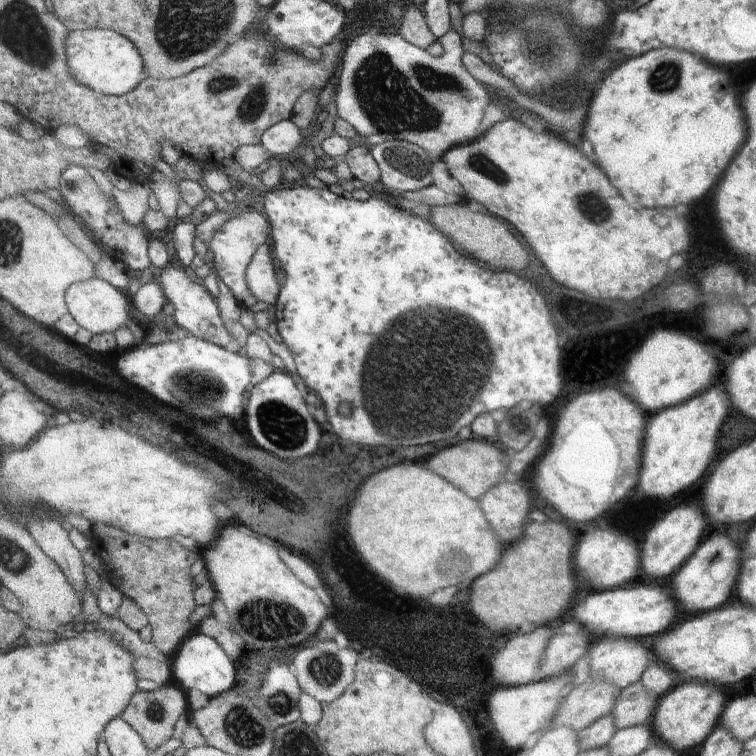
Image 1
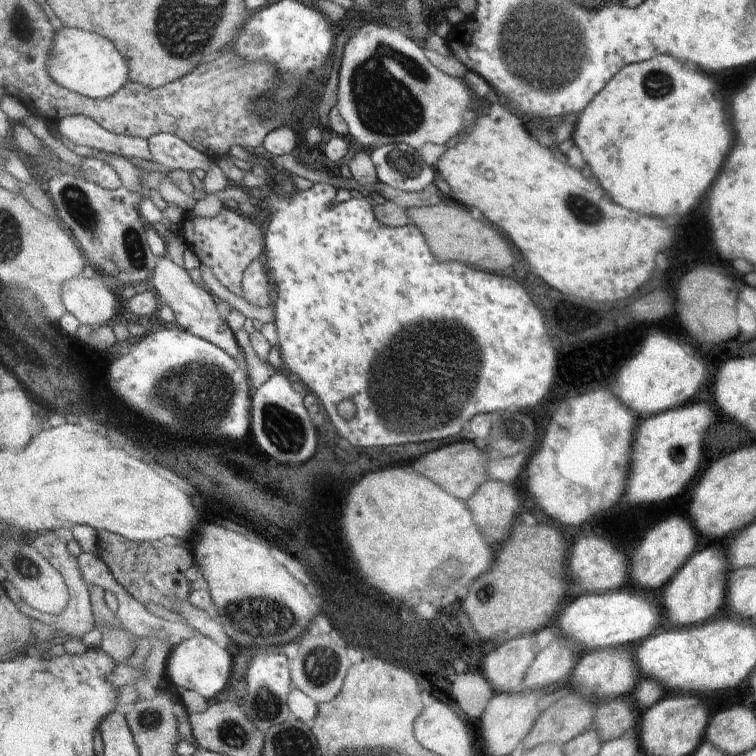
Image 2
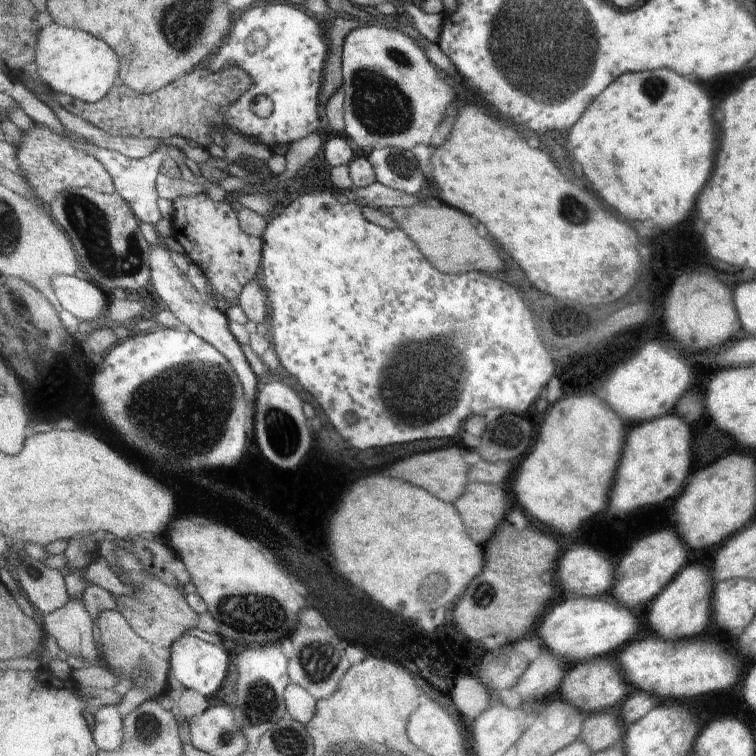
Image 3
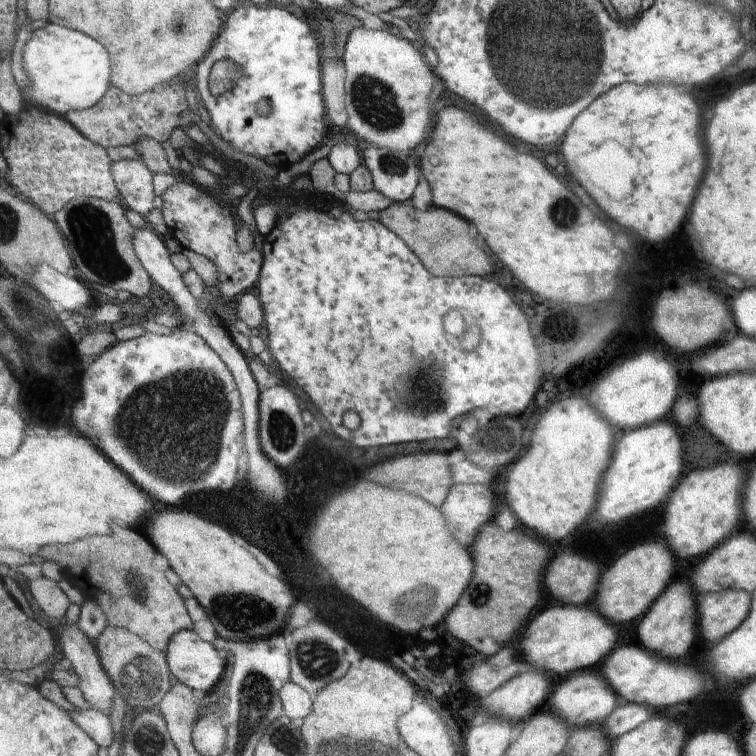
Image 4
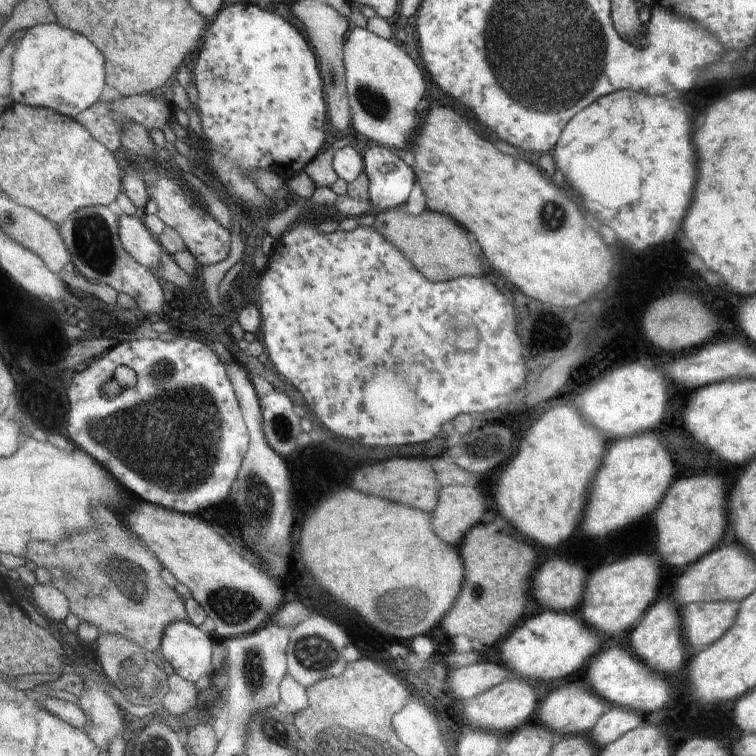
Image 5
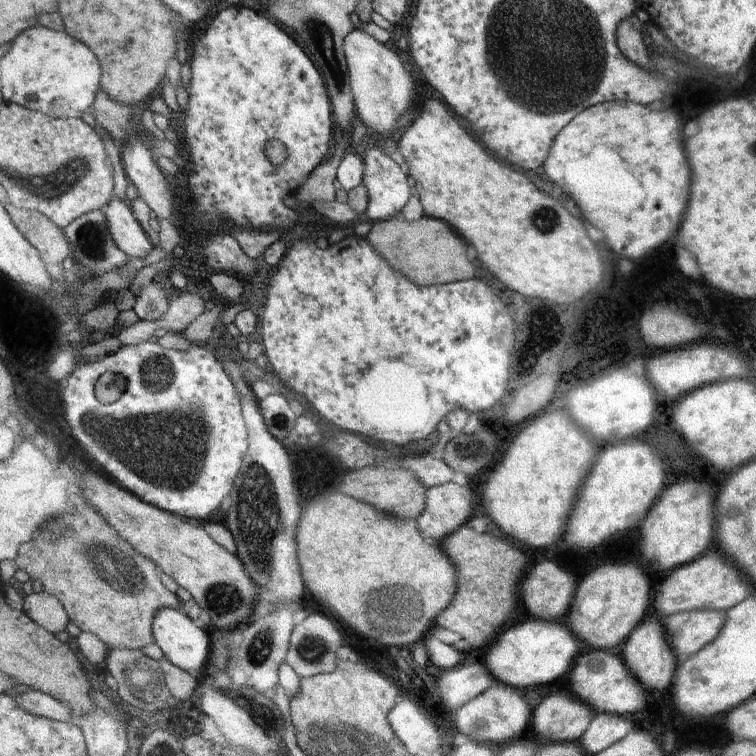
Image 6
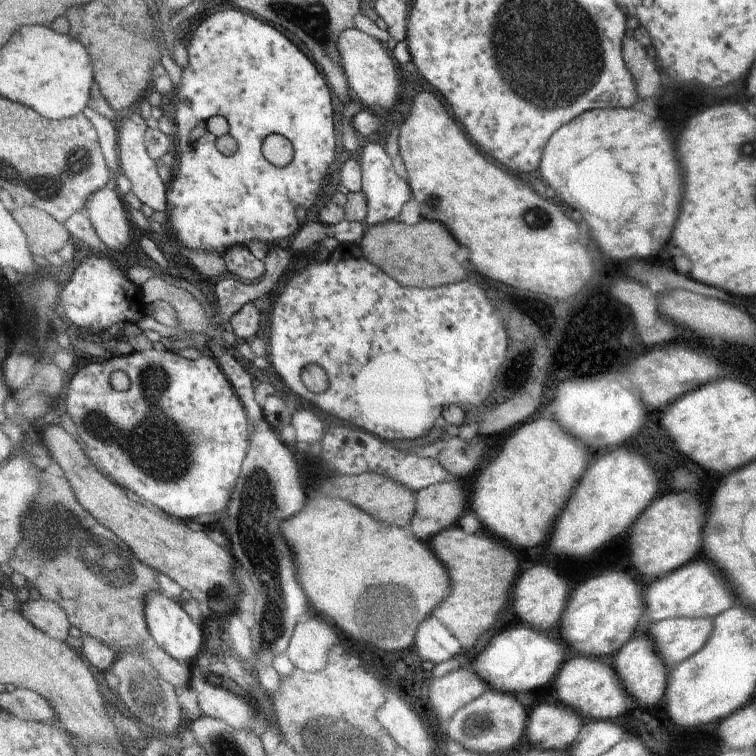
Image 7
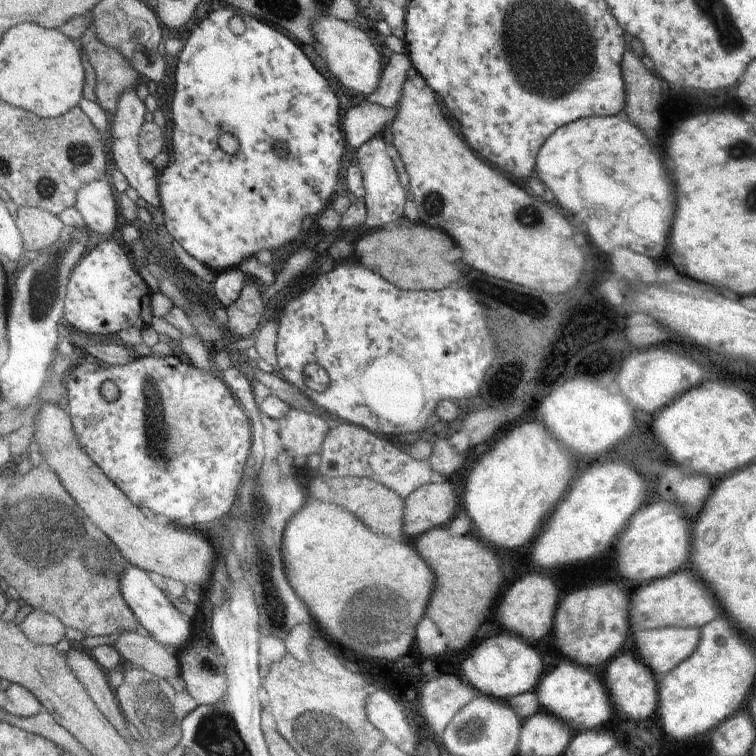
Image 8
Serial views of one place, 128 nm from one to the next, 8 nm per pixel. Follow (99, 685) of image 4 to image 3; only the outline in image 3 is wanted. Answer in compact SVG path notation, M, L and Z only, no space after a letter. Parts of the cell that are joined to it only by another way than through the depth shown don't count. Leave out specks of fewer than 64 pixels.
M80 598L70 600L67 606L53 613L42 613L44 628L57 641L59 648L69 656L73 655L87 662L88 666L97 666L100 653L93 642L93 616L87 612L85 602Z

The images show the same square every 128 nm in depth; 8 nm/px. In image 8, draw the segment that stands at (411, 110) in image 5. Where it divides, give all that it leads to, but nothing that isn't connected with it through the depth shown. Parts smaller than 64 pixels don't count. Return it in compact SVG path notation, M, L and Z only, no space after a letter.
M323 16L313 24L313 32L317 38L316 49L318 54L327 63L328 69L343 84L343 86L355 89L364 95L377 92L381 82L381 54L367 36L367 32L353 28L349 22L343 22L335 16Z

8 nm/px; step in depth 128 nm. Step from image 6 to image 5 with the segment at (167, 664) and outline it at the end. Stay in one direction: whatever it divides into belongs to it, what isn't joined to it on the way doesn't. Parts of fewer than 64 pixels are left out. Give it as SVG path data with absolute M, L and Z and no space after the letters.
M177 672L169 674L169 692L163 698L163 708L171 712L171 716L181 718L187 712L191 712L199 700L199 692L195 688L194 682L183 678Z

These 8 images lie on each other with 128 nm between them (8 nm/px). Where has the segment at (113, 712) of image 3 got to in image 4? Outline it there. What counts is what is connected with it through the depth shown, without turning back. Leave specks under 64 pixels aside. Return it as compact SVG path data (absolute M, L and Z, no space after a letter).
M91 708L74 709L71 712L71 718L79 724L87 734L93 737L93 740L103 748L109 748L115 740L115 732L113 732L113 720L109 714L97 712Z

